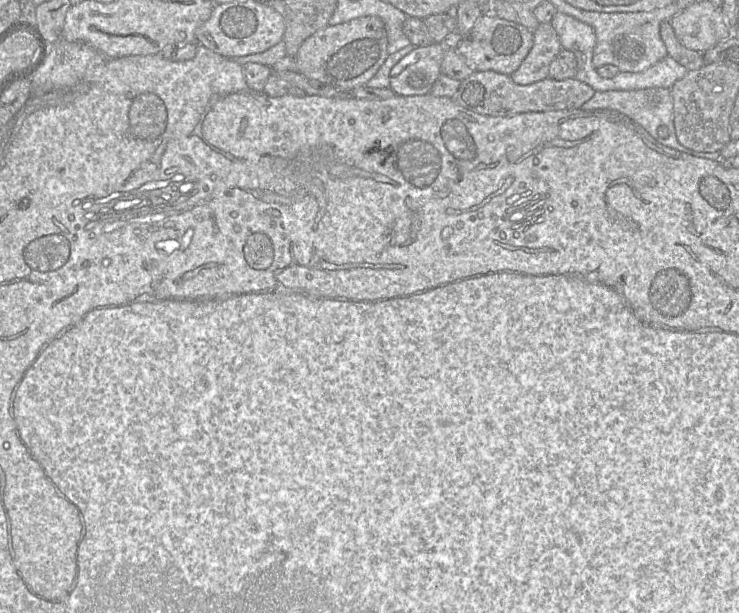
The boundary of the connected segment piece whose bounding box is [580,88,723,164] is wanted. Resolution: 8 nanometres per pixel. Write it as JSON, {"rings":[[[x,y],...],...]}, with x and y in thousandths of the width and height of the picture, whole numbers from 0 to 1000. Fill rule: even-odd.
{"rings":[[[873,144],[865,147],[823,147],[823,148],[806,148],[804,157],[790,168],[785,178],[792,181],[800,179],[832,179],[836,181],[858,199],[869,206],[885,227],[888,227],[892,233],[917,245],[920,248],[926,248],[942,256],[957,258],[972,266],[977,268],[978,258],[974,248],[943,248],[935,243],[928,241],[922,237],[915,223],[913,207],[911,199],[911,163],[908,157],[908,148],[904,144]],[[894,206],[900,206],[904,209],[905,219],[904,223],[897,225],[890,219],[890,209]]]}

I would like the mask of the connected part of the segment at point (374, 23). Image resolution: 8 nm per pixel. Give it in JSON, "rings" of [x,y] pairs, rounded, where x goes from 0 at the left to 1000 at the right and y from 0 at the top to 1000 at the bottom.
{"rings":[[[494,26],[475,34],[444,41],[417,60],[399,91],[401,117],[417,129],[428,145],[474,152],[495,140],[525,91],[525,59],[518,33]]]}

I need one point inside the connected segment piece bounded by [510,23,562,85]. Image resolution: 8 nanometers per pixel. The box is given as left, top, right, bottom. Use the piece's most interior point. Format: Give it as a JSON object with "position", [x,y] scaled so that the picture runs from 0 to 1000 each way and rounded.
{"position":[724,109]}

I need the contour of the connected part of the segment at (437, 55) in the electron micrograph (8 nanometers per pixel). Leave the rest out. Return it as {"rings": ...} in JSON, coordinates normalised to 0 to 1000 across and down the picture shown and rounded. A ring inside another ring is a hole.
{"rings":[[[602,70],[562,77],[529,113],[526,144],[535,155],[579,153],[597,122],[597,101],[605,78]]]}

